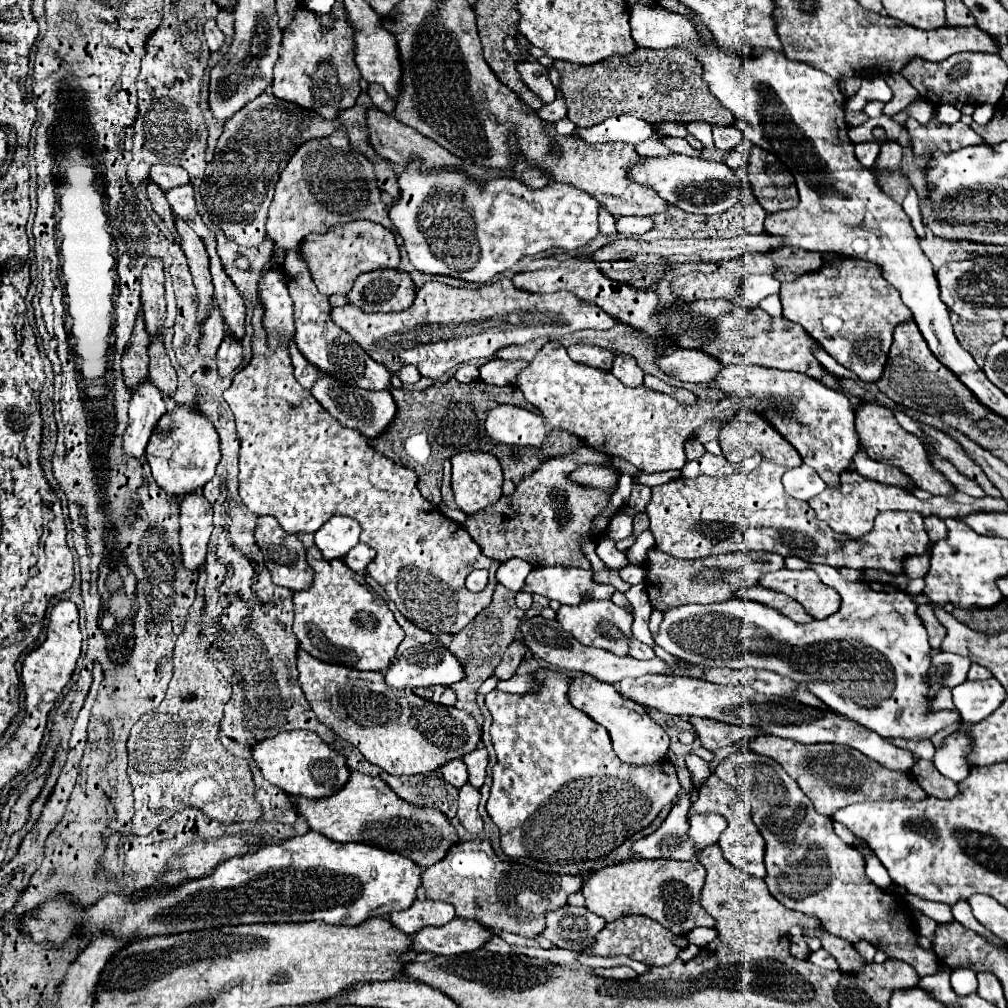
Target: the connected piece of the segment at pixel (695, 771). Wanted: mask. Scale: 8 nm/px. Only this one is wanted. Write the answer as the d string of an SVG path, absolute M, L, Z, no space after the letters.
M691 753L685 757L685 761L687 761L687 767L691 771L693 791L697 791L697 787L701 787L701 783L705 783L705 779L711 775L709 765L707 765L707 761L703 761L703 759L699 759L697 755L691 755Z

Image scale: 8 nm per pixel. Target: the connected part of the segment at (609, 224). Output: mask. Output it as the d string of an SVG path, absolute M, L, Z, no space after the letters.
M601 205L599 207L598 221L601 233L606 235L617 233L615 218Z

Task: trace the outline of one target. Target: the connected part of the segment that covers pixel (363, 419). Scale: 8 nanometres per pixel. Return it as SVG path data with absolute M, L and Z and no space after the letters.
M293 341L293 347L289 347L289 355L291 355L291 361L293 361L293 367L295 367L295 377L297 381L301 383L301 387L305 391L309 391L319 403L323 409L327 409L343 427L347 429L355 429L359 433L363 433L367 439L377 439L381 437L389 425L393 423L395 415L397 415L397 405L395 405L395 399L391 397L389 391L365 391L365 389L359 389L359 387L343 387L339 385L331 375L325 375L323 371L317 371L311 363L305 363L303 355L299 355L299 351L295 349L295 341Z

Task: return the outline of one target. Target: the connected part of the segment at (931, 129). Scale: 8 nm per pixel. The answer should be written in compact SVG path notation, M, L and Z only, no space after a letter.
M933 111L927 125L909 123L909 137L911 137L911 149L917 157L923 157L925 161L931 161L935 151L951 153L967 145L983 145L985 139L977 135L969 125L957 121L953 125L941 125L937 121L937 111Z

